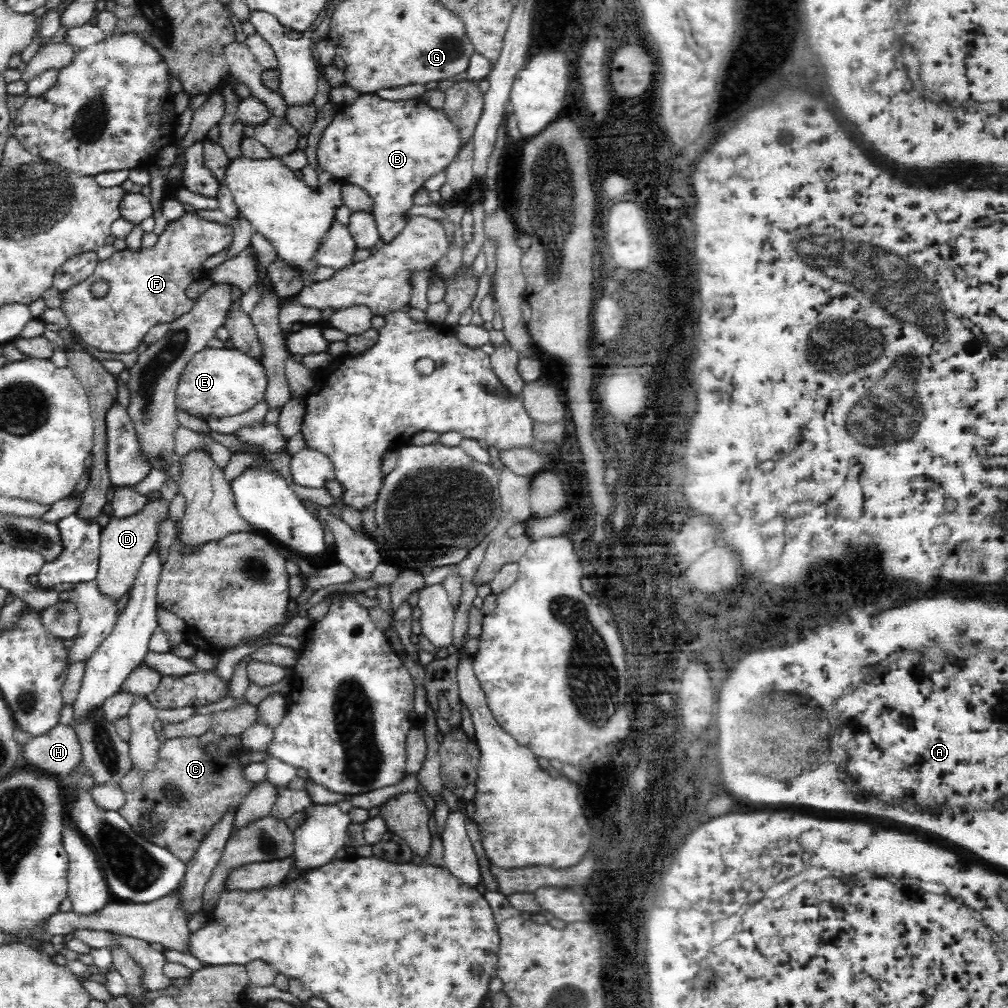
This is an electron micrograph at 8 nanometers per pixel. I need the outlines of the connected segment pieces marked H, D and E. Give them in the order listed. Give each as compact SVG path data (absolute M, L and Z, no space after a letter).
M58 723L48 733L32 737L23 746L21 757L25 765L36 766L54 778L62 778L80 762L83 762L82 747L72 724Z
M168 480L168 482L164 482L164 486L160 487L159 497L153 501L146 501L140 512L128 518L111 517L109 523L101 530L96 581L98 581L98 589L102 595L110 597L112 601L116 601L117 605L123 605L128 597L130 587L134 584L142 560L150 554L150 550L157 544L158 524L169 516L168 506L178 493L178 484Z
M206 347L190 358L188 365L185 366L183 373L178 379L176 409L202 421L209 417L221 419L227 416L236 416L254 408L258 402L262 402L267 386L268 374L265 373L265 367L262 366L260 359L244 354L236 348Z

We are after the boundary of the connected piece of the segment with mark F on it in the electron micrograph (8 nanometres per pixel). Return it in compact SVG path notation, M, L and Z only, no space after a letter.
M186 213L180 219L167 224L152 248L132 251L126 247L124 250L114 252L108 260L99 262L88 279L63 291L61 309L75 334L86 344L102 352L116 352L116 354L132 352L153 326L164 322L170 324L194 306L194 300L186 296L186 288L194 283L193 276L199 276L199 280L208 279L207 273L202 271L202 266L211 256L230 249L232 238L232 225L209 221L199 218L196 214Z

